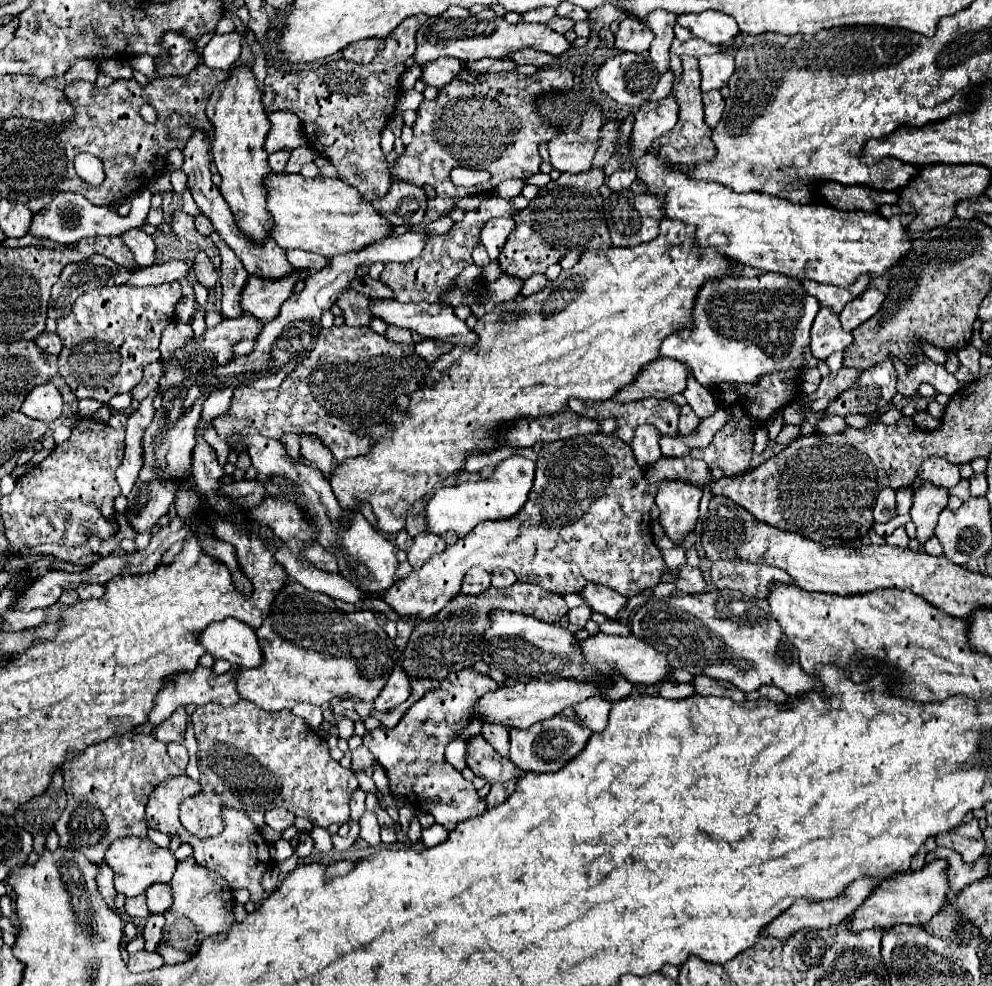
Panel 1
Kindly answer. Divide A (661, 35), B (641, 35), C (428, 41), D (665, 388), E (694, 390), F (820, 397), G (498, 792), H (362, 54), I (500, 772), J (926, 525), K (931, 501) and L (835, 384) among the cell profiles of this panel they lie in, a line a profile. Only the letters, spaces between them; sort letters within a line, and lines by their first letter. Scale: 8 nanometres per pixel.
A
B
C
D
E
F L
G
H
I
J K

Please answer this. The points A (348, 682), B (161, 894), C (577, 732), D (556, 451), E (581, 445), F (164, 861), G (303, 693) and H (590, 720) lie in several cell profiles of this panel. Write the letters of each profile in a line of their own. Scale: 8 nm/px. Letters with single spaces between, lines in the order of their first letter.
A G
B
C
D E
F
H

